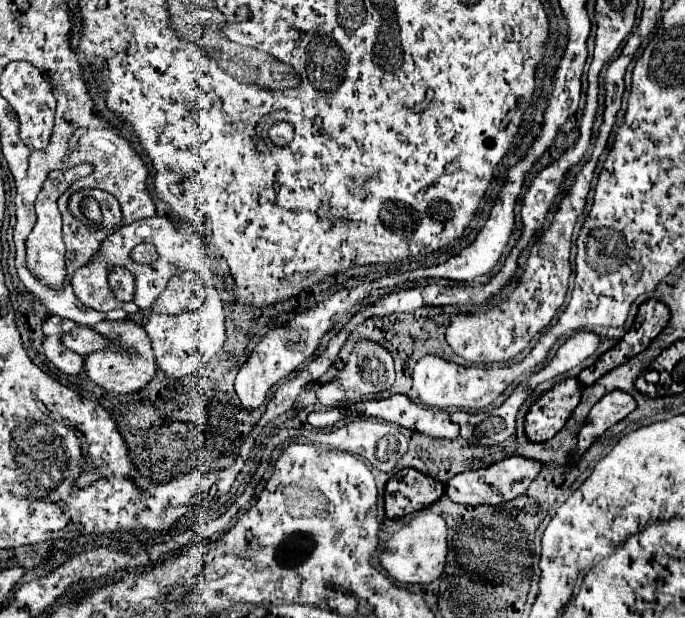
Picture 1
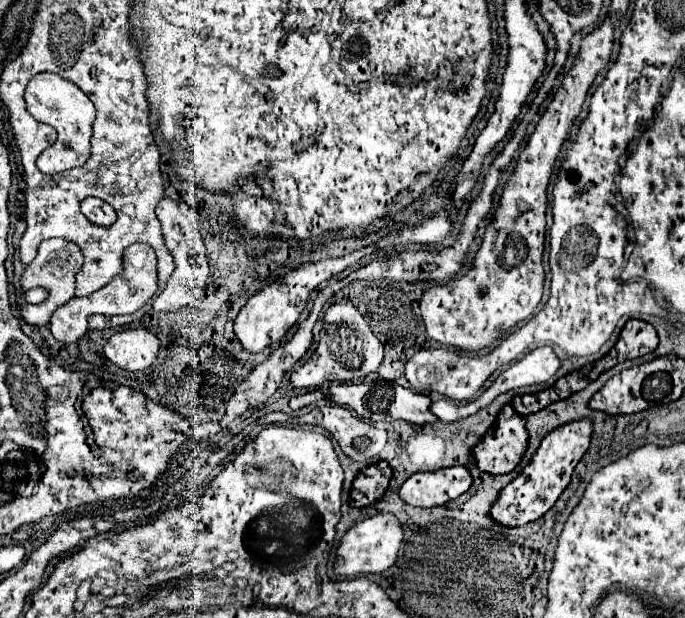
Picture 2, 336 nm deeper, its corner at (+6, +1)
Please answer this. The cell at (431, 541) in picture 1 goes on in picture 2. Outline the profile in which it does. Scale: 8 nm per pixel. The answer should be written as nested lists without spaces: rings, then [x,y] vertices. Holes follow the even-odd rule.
[[[375,514],[359,524],[355,524],[343,538],[337,548],[337,560],[335,560],[335,574],[341,576],[367,576],[389,570],[399,556],[399,550],[403,546],[403,524],[393,514]]]

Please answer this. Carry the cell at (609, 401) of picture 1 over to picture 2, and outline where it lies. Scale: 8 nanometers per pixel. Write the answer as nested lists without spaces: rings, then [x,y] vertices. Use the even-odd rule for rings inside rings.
[[[589,418],[573,420],[549,432],[543,438],[535,456],[531,458],[531,462],[523,468],[523,472],[501,490],[497,504],[493,504],[491,508],[491,516],[505,526],[523,526],[527,522],[541,518],[555,504],[561,492],[567,488],[573,468],[589,448],[591,434],[593,434],[593,420]]]

